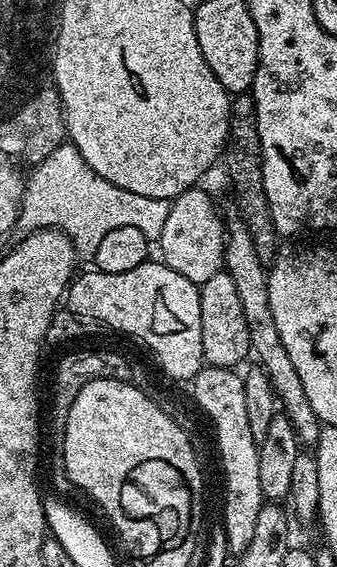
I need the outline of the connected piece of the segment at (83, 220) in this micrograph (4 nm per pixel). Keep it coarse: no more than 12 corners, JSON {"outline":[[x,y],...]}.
{"outline":[[63,142],[25,177],[16,228],[57,228],[93,261],[136,226],[161,241],[171,201],[112,186]]}

